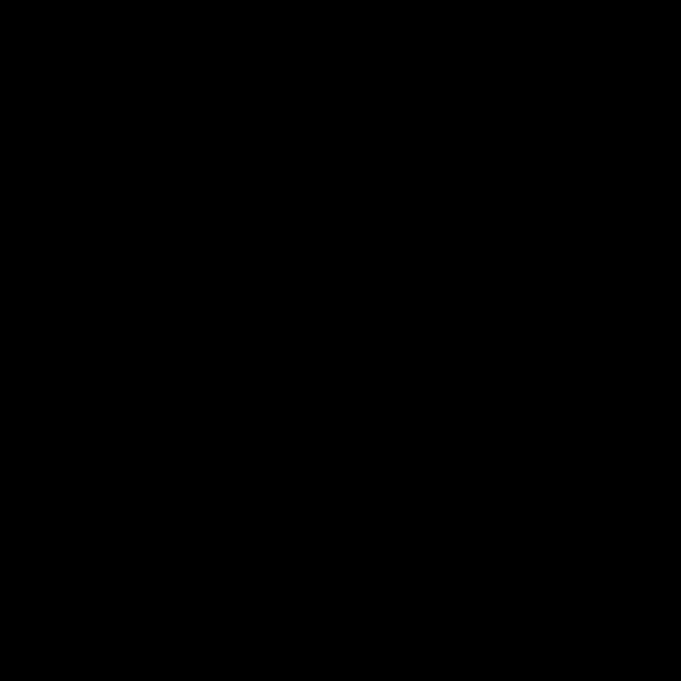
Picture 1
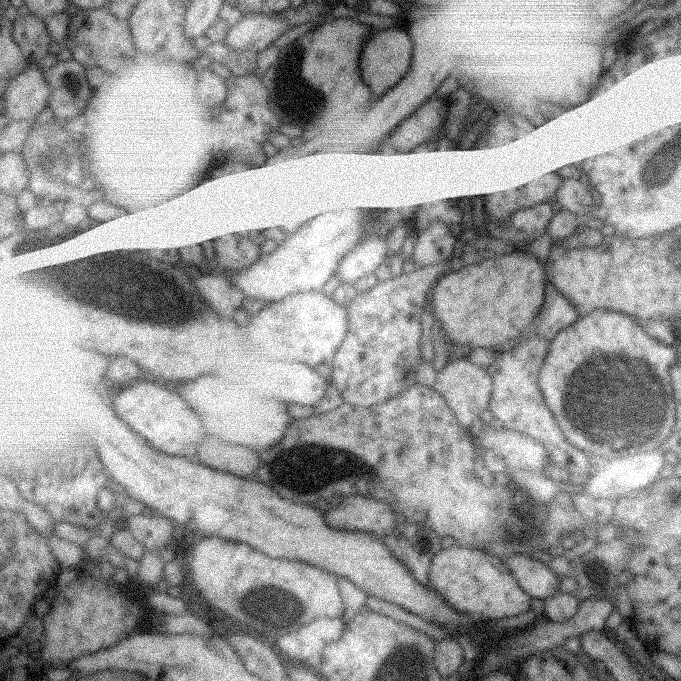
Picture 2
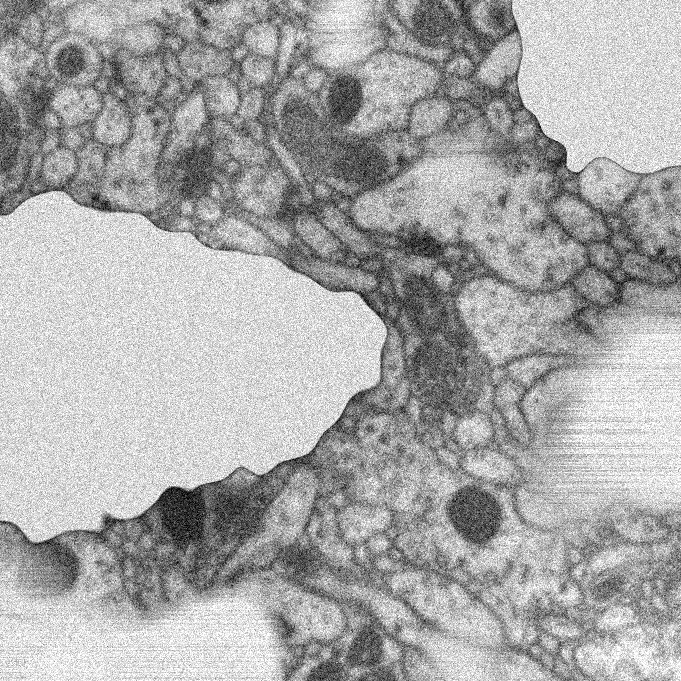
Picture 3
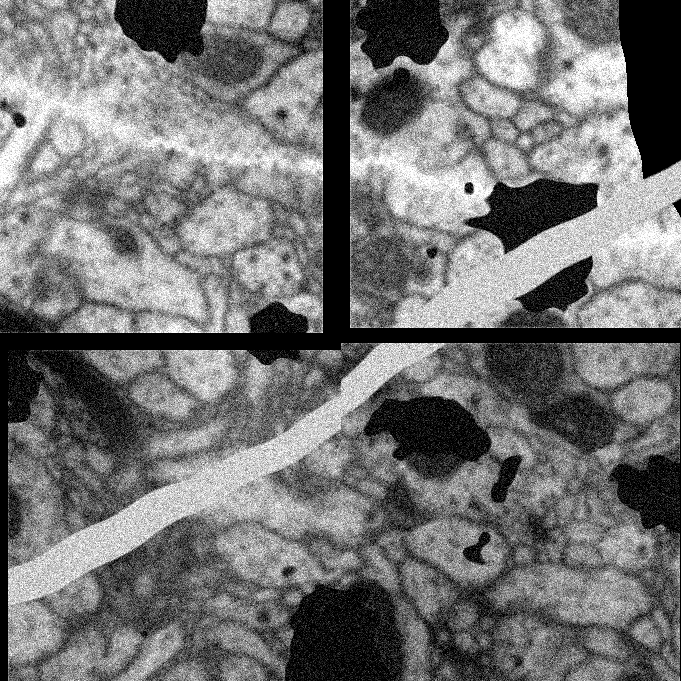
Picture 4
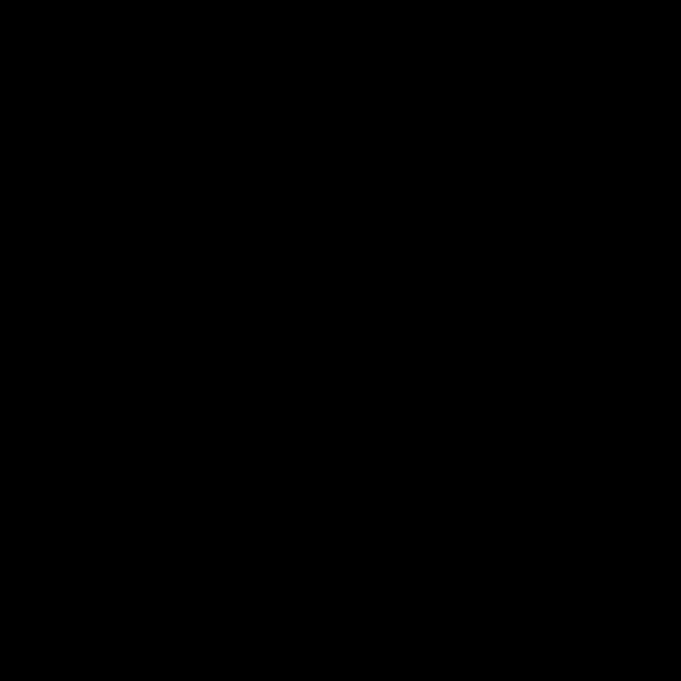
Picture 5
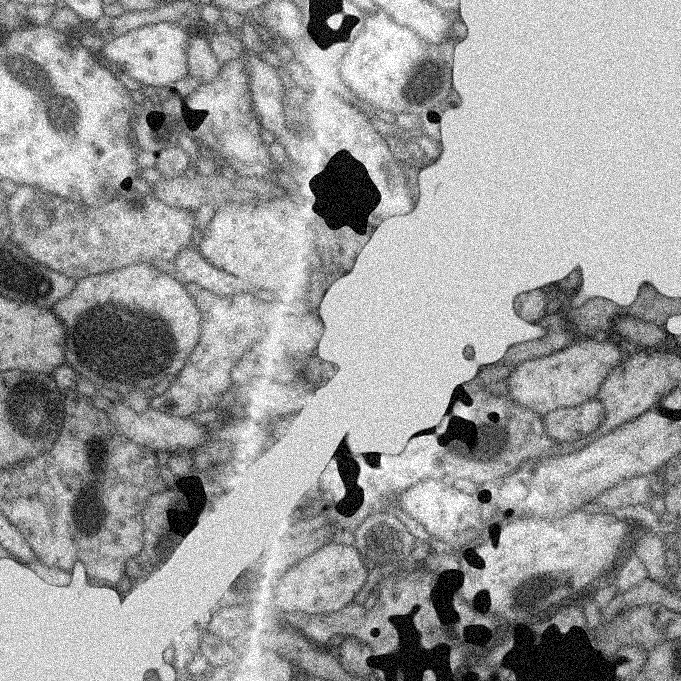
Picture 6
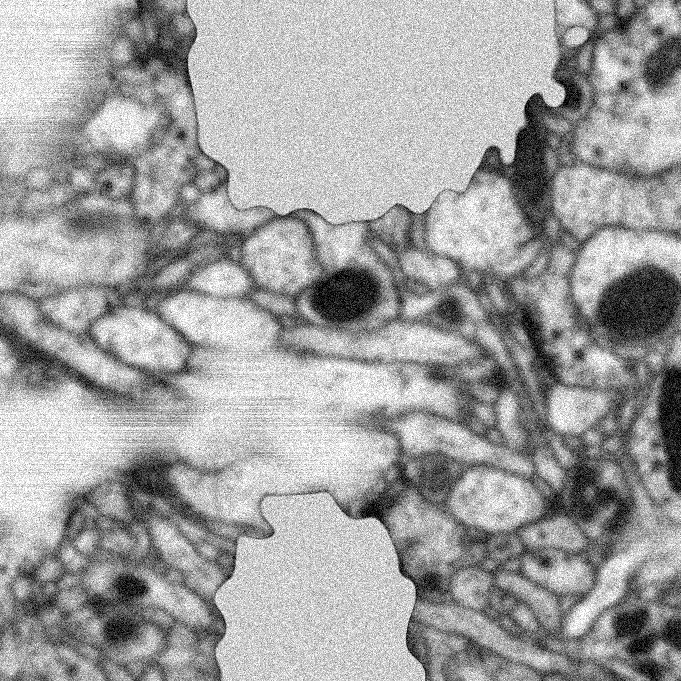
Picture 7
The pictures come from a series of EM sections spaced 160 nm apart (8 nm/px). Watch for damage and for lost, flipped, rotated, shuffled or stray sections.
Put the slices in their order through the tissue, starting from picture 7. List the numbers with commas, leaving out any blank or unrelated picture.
7, 6, 2, 3, 4

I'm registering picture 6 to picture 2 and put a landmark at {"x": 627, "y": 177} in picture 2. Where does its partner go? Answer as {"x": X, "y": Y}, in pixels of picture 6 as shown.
{"x": 91, "y": 121}

